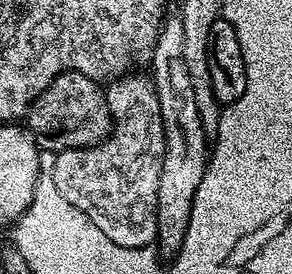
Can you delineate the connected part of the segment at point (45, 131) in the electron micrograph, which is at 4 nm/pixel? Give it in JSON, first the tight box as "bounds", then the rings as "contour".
{"bounds":[26,70,113,152],"contour":[[[73,70],[58,74],[32,101],[26,115],[26,129],[36,137],[37,146],[44,152],[96,146],[111,134],[113,125],[105,87],[97,79]]]}

